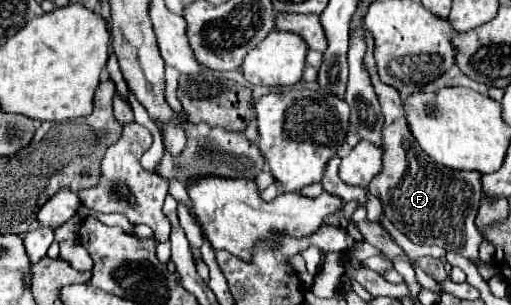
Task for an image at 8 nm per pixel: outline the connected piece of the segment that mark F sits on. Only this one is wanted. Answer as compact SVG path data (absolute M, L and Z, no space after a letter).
M364 29L364 41L368 43L368 51L364 55L364 67L368 67L368 73L372 75L372 87L376 87L376 97L380 101L382 107L382 115L384 115L384 167L382 171L376 175L376 179L370 181L370 191L372 195L376 195L384 207L386 217L412 241L418 245L440 245L446 251L456 251L462 257L470 259L470 261L480 261L478 259L478 247L482 243L482 237L478 233L478 229L474 227L474 219L480 207L480 173L476 171L454 171L448 167L442 167L438 163L434 163L428 155L424 155L422 147L416 143L416 139L412 139L412 131L408 127L406 121L406 111L404 111L404 103L400 99L400 93L394 87L388 87L384 83L380 83L380 77L376 75L376 61L374 61L374 47L372 47L372 35L368 33L368 29Z

